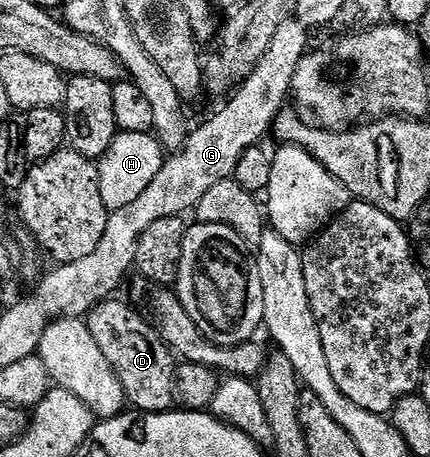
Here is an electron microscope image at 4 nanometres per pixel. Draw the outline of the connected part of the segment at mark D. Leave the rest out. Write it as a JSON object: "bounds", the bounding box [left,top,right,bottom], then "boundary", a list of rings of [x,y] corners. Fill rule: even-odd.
{"bounds":[87,300,178,414],"boundary":[[[106,300],[87,315],[89,331],[107,356],[107,364],[119,376],[126,403],[142,414],[168,414],[178,401],[176,396],[175,358],[157,333],[156,325],[125,302]],[[149,321],[149,322],[148,322]]]}

